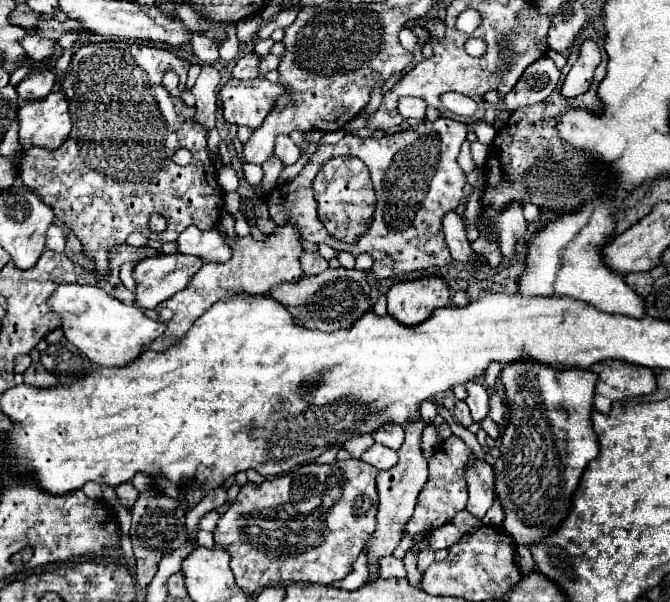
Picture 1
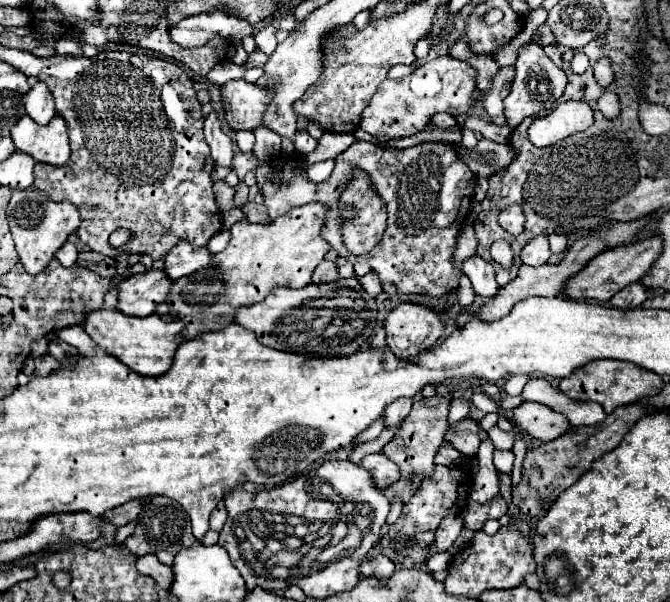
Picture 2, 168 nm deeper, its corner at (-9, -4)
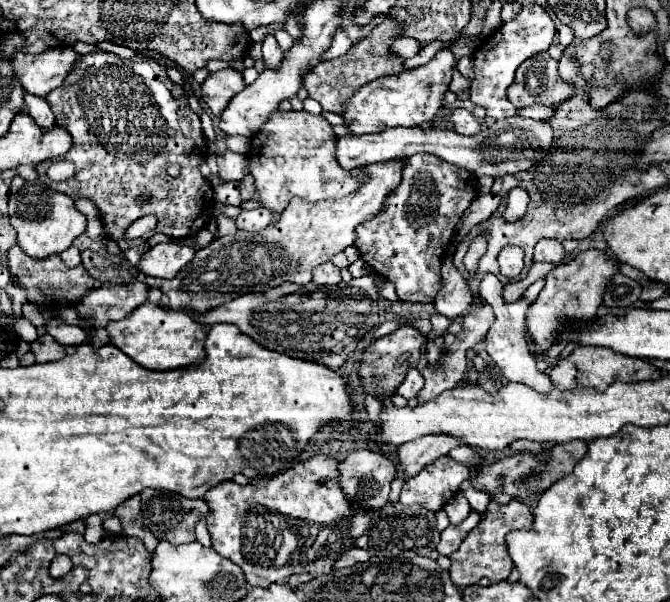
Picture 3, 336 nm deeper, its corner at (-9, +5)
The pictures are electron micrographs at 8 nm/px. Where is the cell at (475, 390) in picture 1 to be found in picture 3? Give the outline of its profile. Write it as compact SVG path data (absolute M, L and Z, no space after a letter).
M465 480L463 482L463 486L461 486L461 494L469 500L469 504L471 504L471 510L475 510L477 514L485 514L485 510L487 510L487 504L491 502L491 496L489 494L483 494L481 490L475 490L473 486L471 486L471 482L469 480Z

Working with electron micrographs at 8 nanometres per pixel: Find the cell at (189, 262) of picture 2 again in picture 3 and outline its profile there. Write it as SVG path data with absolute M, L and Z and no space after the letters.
M157 244L149 248L139 264L137 270L145 276L153 278L175 278L175 274L195 256L195 250L191 246L183 244Z

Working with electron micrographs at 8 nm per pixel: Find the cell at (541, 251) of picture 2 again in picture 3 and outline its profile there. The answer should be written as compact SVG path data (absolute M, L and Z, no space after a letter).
M539 240L535 246L535 260L537 262L549 262L549 264L563 264L567 258L567 252L563 250L563 246L559 242L551 242L551 240Z

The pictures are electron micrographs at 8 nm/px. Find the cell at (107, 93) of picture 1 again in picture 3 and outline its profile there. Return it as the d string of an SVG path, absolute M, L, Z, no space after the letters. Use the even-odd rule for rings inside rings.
M109 52L85 54L79 58L75 70L71 70L71 74L65 78L63 86L47 94L47 102L55 114L55 124L71 134L71 150L65 154L65 158L75 164L75 174L65 182L53 182L47 178L47 162L41 162L37 166L39 180L53 190L69 194L71 198L87 198L95 202L101 214L103 228L107 230L109 238L117 240L121 250L141 246L157 232L181 240L197 234L201 228L207 226L215 206L213 188L199 172L199 164L203 162L207 152L207 140L203 136L199 116L193 114L187 104L183 88L167 78L161 64L143 56L123 60ZM173 162L181 164L183 168L179 178L171 178L167 174L167 166ZM141 192L149 192L153 200L147 204L139 204L135 196L139 196ZM147 214L157 216L157 228L141 238L125 240L125 230L129 228L129 224Z

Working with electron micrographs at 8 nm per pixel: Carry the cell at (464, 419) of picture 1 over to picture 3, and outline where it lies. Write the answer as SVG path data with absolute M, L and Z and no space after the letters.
M445 434L407 442L407 446L399 448L399 456L397 456L397 464L403 472L403 478L407 480L407 478L417 476L425 466L449 454L449 450L455 446L461 446L461 442L455 442L455 438L447 438Z

